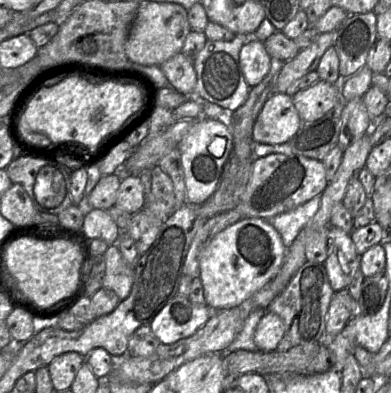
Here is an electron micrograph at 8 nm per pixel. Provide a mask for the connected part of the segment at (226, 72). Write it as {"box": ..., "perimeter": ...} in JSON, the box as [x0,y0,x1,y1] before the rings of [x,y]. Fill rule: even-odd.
{"box":[193,34,256,111],"perimeter":[[[235,34],[234,38],[230,41],[207,40],[203,49],[193,59],[197,76],[195,93],[198,96],[228,111],[235,111],[245,103],[250,87],[244,78],[240,66],[239,53],[242,46],[250,38],[256,37],[246,34]]]}

